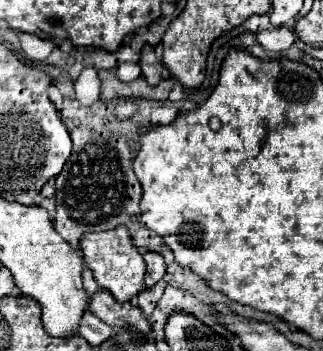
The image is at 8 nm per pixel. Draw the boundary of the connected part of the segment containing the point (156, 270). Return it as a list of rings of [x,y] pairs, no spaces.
[[[146,252],[146,254],[144,254],[144,260],[146,260],[146,264],[148,264],[144,284],[146,284],[148,288],[152,288],[156,282],[160,282],[160,280],[164,278],[164,274],[166,274],[166,264],[164,264],[164,258],[162,258],[158,252]]]

